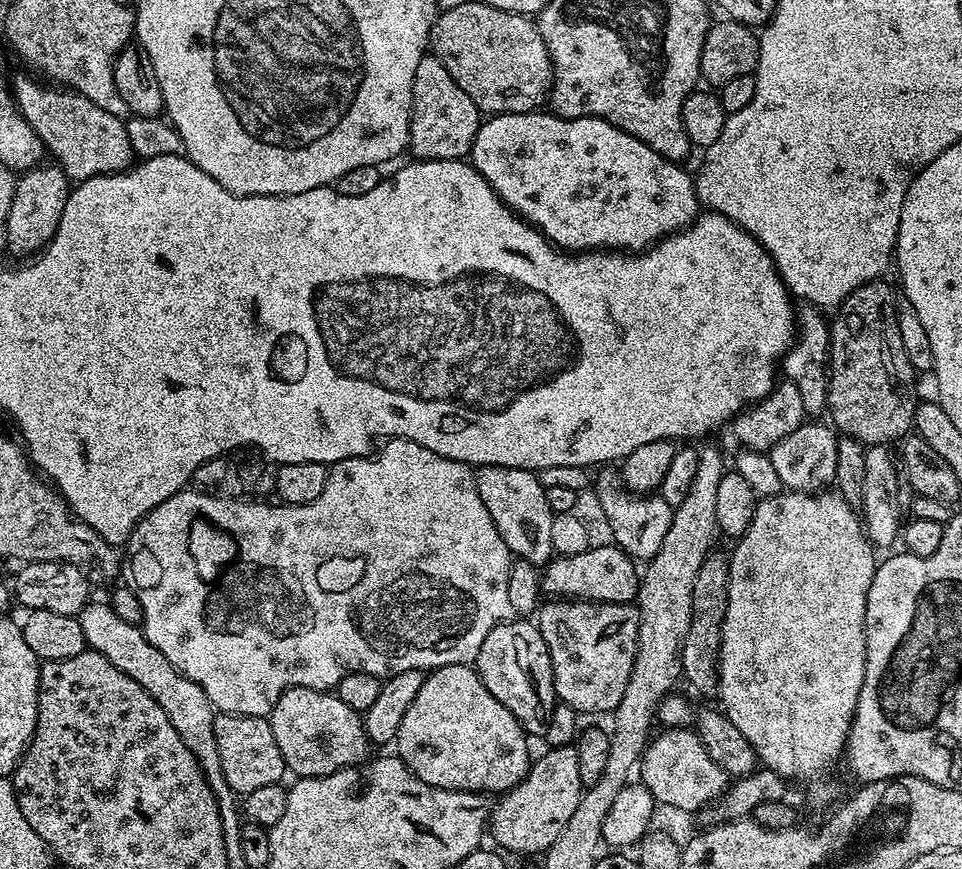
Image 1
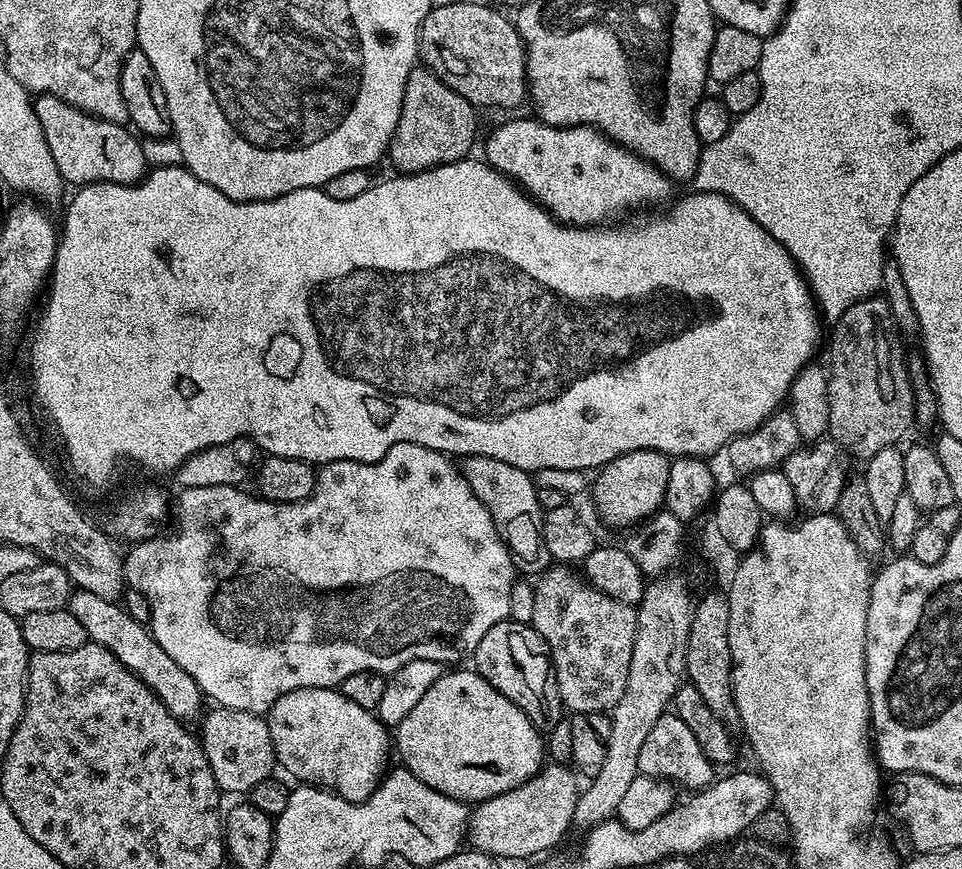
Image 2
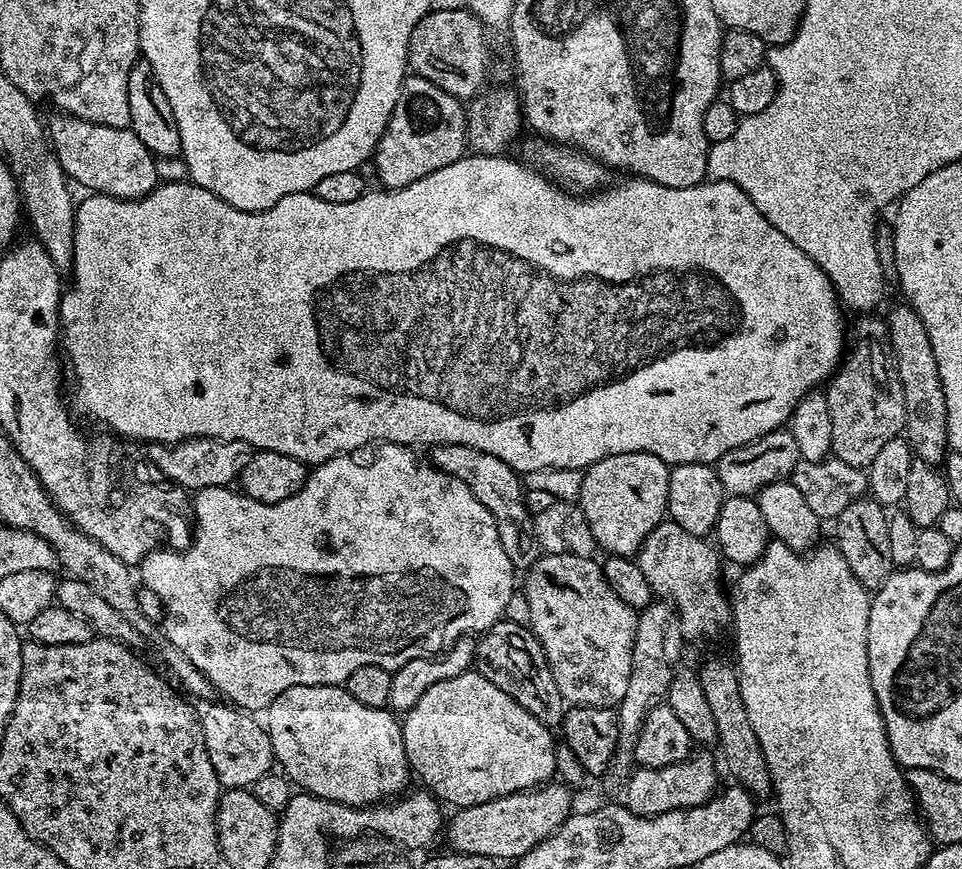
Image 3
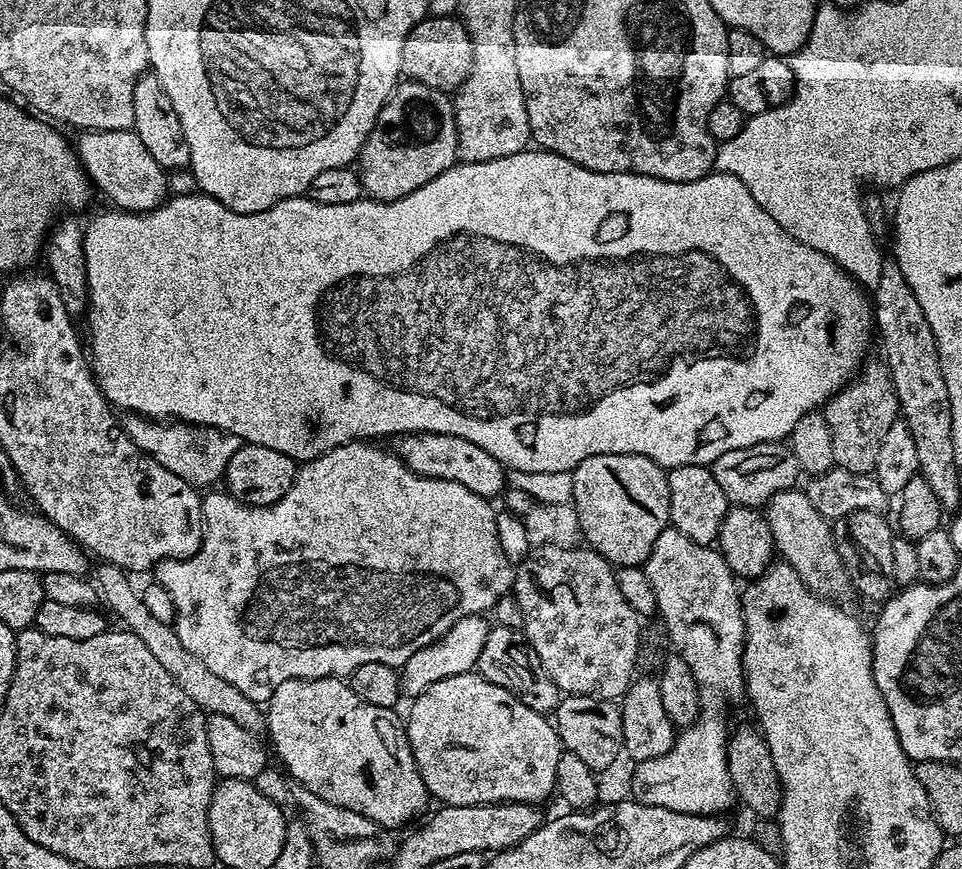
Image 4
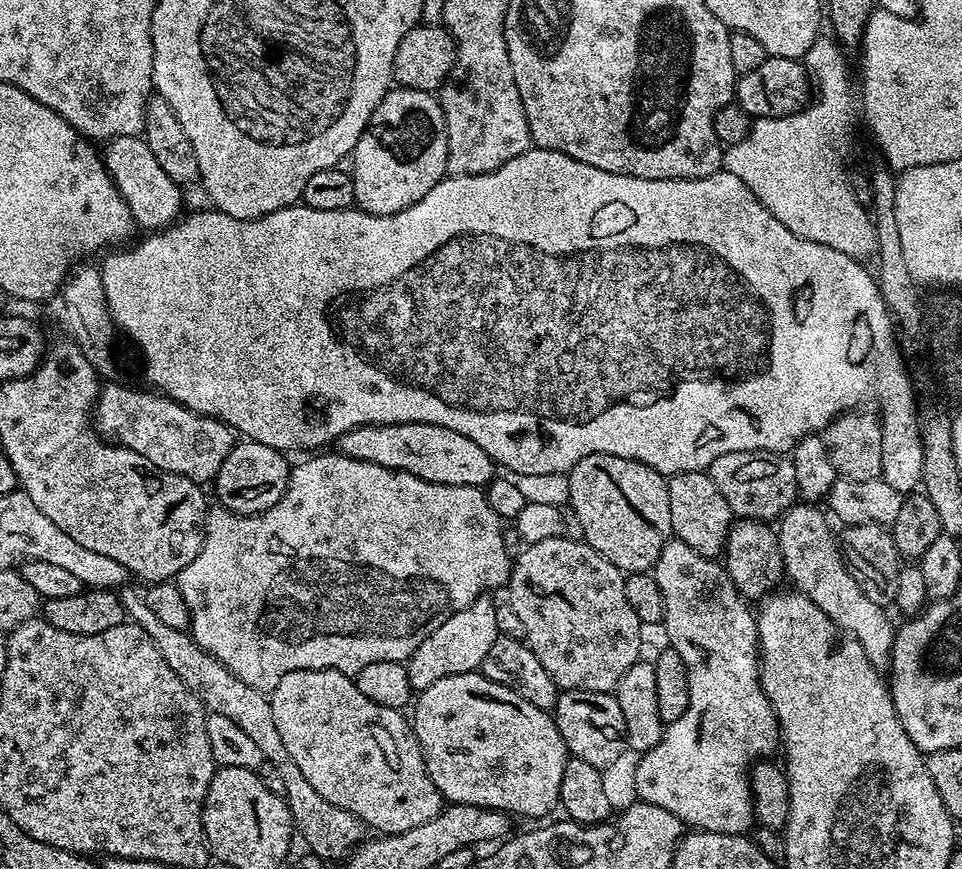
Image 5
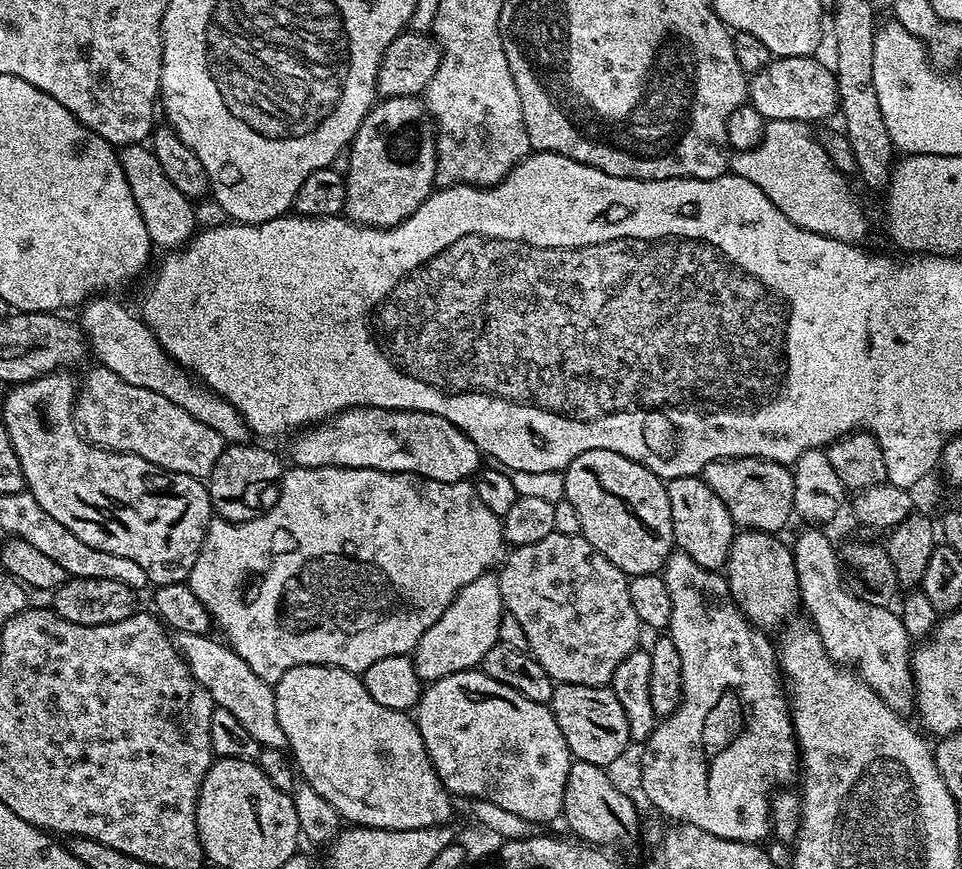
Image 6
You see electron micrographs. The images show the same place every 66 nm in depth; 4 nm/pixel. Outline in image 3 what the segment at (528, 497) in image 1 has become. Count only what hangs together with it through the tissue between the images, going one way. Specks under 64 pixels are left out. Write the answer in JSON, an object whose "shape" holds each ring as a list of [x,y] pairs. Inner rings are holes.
{"shape":[[[441,444],[431,449],[431,463],[438,470],[458,478],[458,482],[466,482],[470,486],[470,494],[490,510],[498,526],[498,538],[502,538],[502,550],[506,550],[506,558],[510,558],[512,567],[527,570],[542,554],[532,529],[533,515],[524,504],[525,487],[521,473],[515,472],[502,458],[494,458],[494,454],[486,454],[482,450],[474,450],[472,444]]]}

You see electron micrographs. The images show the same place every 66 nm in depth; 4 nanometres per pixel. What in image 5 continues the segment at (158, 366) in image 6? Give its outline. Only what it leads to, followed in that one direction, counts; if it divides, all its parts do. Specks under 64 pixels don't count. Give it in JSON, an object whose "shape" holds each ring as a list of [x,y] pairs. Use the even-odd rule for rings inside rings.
{"shape":[[[84,262],[73,267],[62,285],[58,300],[64,303],[64,324],[68,327],[67,335],[72,343],[78,346],[78,350],[82,350],[82,354],[94,365],[101,377],[112,378],[116,372],[118,329],[112,321],[112,311],[106,302],[99,267],[95,263],[88,263],[92,262]]]}

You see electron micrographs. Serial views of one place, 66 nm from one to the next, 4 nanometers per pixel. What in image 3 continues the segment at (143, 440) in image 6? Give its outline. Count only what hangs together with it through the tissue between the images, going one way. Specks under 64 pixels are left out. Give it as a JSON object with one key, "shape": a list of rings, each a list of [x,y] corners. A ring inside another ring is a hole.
{"shape":[[[196,436],[193,440],[183,440],[171,446],[149,443],[147,448],[147,459],[157,464],[164,479],[179,484],[185,490],[231,485],[254,451],[252,445],[241,440],[215,440],[209,436]]]}

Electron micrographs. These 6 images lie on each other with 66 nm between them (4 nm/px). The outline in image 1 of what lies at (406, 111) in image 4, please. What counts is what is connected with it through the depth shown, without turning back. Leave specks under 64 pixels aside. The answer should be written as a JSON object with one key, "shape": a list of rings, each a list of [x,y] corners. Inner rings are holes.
{"shape":[[[425,54],[414,70],[412,113],[408,148],[417,160],[463,160],[472,151],[472,143],[482,123],[482,113],[474,106],[474,98],[450,78],[446,66],[438,58]]]}

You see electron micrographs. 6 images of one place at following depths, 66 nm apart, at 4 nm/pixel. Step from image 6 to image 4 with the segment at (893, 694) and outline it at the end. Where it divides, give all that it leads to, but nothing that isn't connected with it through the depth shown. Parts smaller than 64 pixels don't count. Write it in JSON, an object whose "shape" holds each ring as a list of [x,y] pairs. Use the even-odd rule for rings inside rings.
{"shape":[[[795,487],[779,492],[777,496],[770,498],[766,515],[779,559],[794,566],[798,578],[802,578],[802,582],[813,594],[825,598],[840,598],[836,596],[849,591],[848,572],[836,549],[832,524],[822,514],[818,514],[818,510],[814,510],[814,502],[810,502],[807,491]]]}

